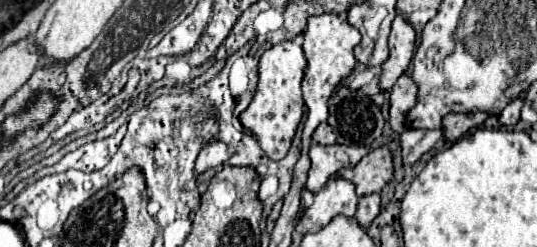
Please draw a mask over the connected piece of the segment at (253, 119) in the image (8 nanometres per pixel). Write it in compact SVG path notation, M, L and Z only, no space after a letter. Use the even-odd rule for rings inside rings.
M299 37L273 45L259 59L257 91L255 91L249 107L239 115L241 125L253 133L253 137L261 145L263 153L273 161L279 161L287 155L287 151L291 147L291 139L301 123L301 117L303 117L303 97L301 97L303 71L305 71L305 55L303 55Z

